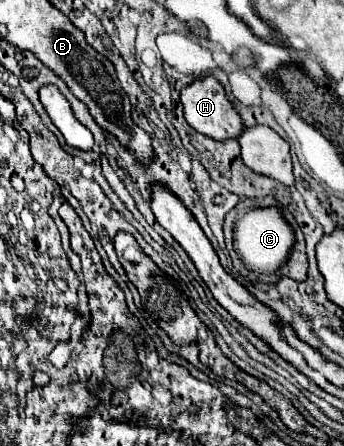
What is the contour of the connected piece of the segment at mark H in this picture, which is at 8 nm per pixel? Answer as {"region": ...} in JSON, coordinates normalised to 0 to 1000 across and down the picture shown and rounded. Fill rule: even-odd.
{"region":[[[602,168],[590,177],[573,177],[549,186],[544,195],[526,200],[526,231],[532,231],[532,253],[538,271],[578,298],[625,312],[625,316],[654,316],[672,307],[695,307],[701,294],[712,289],[706,271],[695,271],[695,253],[683,249],[677,231],[660,222],[648,191],[619,173]]]}

